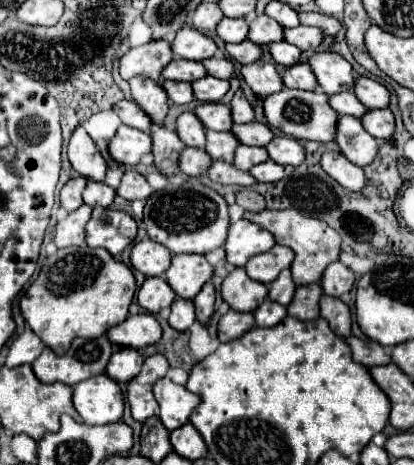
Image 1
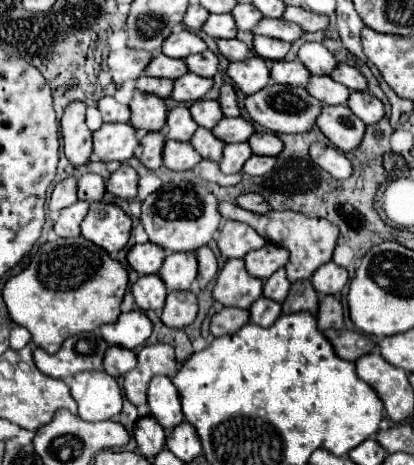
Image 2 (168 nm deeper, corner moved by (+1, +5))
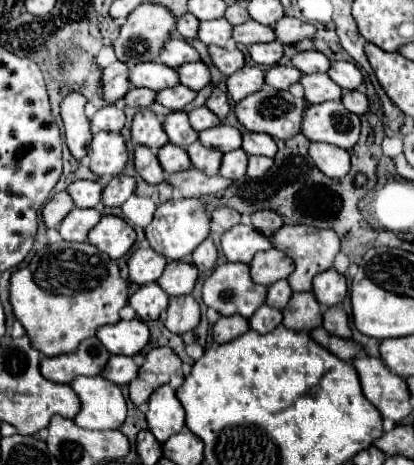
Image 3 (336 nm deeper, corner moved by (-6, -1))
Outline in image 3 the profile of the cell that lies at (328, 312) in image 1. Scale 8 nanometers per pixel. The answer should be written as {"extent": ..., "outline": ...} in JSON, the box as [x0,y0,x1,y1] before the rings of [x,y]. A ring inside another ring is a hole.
{"extent":[323,306,351,338],"outline":[[[331,306],[323,312],[323,328],[329,334],[335,334],[339,338],[351,338],[349,318],[347,318],[343,306]]]}

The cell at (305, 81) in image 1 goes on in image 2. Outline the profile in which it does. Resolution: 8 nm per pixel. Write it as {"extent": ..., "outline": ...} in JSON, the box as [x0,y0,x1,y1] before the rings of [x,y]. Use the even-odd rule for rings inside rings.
{"extent":[270,60,310,86],"outline":[[[276,60],[276,62],[270,62],[270,76],[278,84],[304,86],[304,84],[308,84],[310,72],[304,68],[304,64],[300,60],[292,60],[292,62]]]}

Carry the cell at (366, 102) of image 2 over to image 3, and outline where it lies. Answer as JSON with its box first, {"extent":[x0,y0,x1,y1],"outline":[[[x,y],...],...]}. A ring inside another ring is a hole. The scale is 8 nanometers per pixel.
{"extent":[341,90,369,116],"outline":[[[359,90],[345,92],[343,98],[341,98],[341,102],[345,104],[345,108],[347,108],[349,112],[353,112],[353,114],[357,114],[357,116],[363,116],[363,114],[369,112],[369,100],[367,100],[367,96],[365,96],[363,92],[359,92]]]}

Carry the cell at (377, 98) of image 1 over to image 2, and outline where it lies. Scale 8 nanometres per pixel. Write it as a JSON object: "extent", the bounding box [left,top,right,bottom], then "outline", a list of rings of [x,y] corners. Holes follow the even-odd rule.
{"extent":[330,62,366,90],"outline":[[[344,62],[336,64],[330,78],[344,84],[348,90],[366,90],[366,78],[360,74],[360,70],[354,66],[348,66]]]}

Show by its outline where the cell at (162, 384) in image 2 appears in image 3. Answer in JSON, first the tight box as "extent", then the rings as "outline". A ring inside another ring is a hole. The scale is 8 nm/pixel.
{"extent":[147,384,185,442],"outline":[[[169,384],[159,386],[149,398],[147,424],[153,436],[159,442],[165,442],[169,436],[185,428],[185,410],[175,396],[175,390]]]}

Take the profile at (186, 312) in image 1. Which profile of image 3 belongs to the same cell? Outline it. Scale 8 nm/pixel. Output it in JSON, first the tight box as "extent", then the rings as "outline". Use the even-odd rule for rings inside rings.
{"extent":[165,294,201,334],"outline":[[[187,294],[187,296],[173,296],[169,300],[169,308],[165,312],[165,326],[173,334],[185,334],[193,330],[201,320],[201,310],[197,300]]]}

